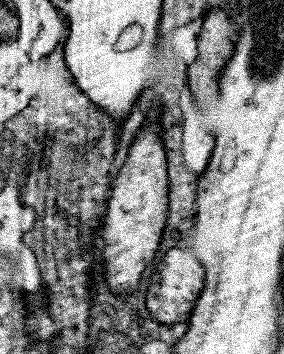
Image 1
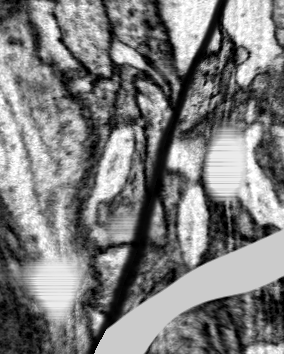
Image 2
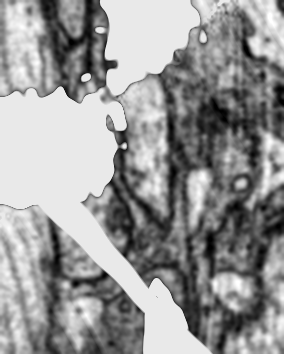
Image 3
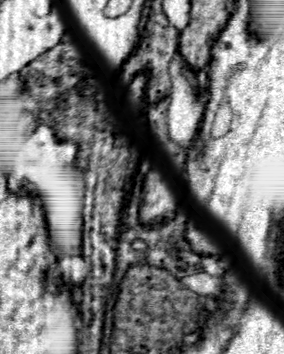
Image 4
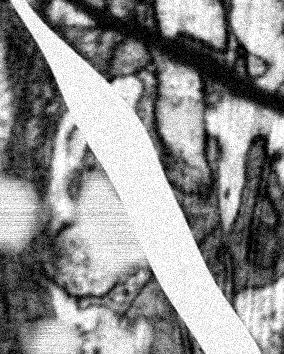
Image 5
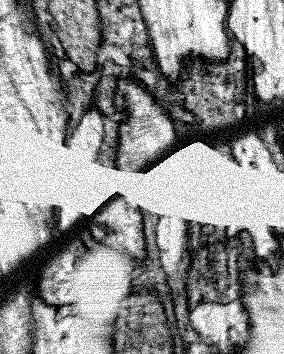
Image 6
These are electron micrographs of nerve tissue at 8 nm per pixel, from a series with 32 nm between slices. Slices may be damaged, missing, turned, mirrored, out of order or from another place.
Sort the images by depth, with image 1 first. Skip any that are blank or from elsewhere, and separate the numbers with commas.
1, 4, 3, 6, 2, 5

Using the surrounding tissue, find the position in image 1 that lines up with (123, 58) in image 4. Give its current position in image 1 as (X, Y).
(137, 88)

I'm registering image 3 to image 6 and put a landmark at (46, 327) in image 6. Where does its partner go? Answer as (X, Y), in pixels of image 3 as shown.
(64, 297)

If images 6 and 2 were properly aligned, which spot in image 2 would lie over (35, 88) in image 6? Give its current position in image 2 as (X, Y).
(58, 126)

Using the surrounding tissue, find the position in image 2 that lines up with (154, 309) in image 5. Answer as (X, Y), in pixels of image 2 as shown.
(177, 335)

